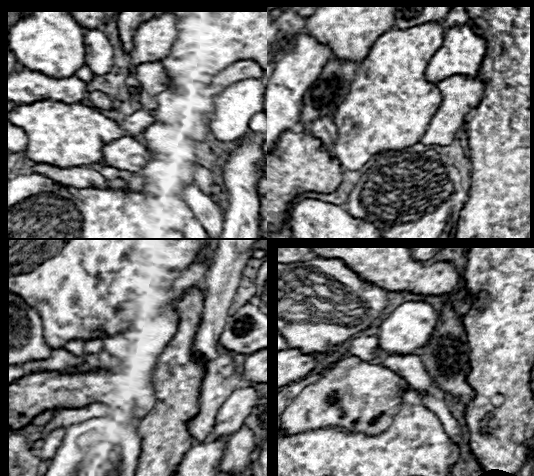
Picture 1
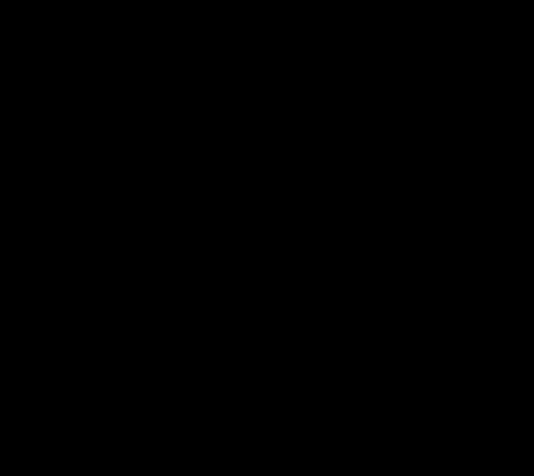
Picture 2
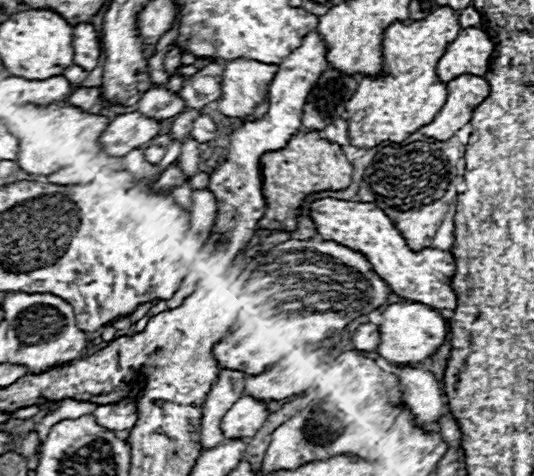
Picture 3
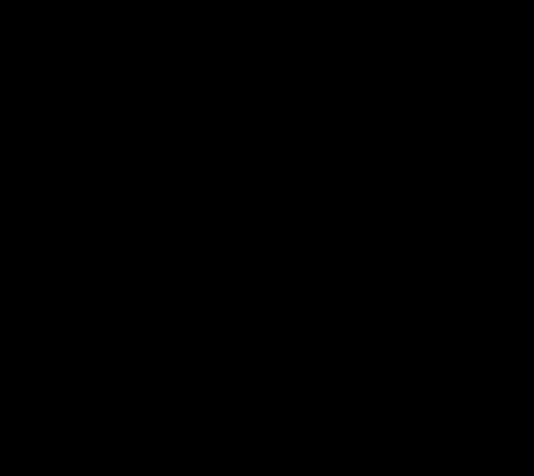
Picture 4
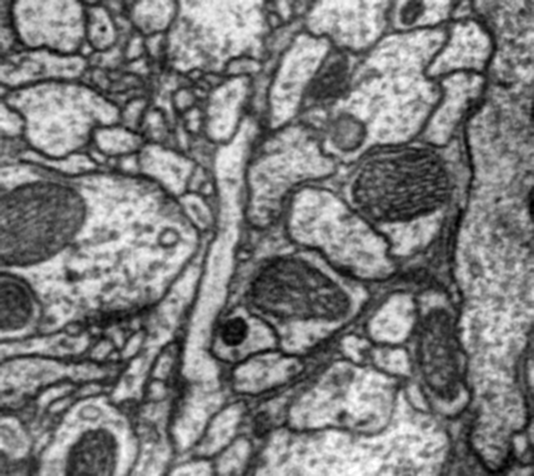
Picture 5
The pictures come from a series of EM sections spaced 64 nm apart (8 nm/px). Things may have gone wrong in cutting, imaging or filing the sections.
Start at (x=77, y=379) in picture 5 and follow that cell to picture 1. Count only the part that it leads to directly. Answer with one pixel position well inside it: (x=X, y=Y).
(x=14, y=406)

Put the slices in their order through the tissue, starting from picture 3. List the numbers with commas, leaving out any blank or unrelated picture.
3, 1, 5

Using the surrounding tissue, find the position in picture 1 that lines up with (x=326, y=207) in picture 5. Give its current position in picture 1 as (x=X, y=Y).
(x=327, y=216)

